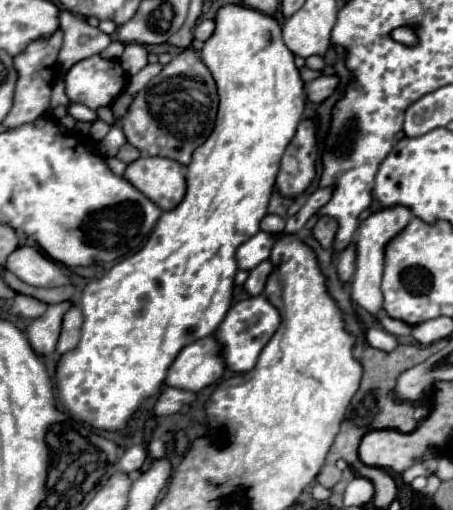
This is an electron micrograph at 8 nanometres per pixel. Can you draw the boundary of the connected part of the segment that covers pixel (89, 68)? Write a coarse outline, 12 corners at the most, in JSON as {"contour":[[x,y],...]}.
{"contour":[[78,61],[64,77],[72,103],[108,107],[126,85],[118,61]]}

